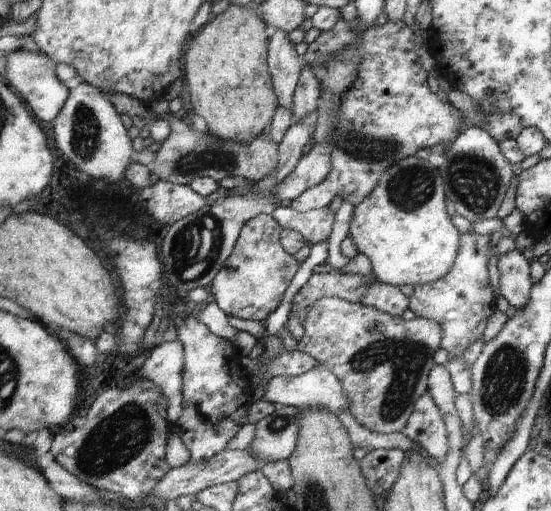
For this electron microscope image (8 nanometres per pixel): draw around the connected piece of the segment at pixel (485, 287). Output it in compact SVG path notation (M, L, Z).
M463 234L461 252L451 273L437 282L415 287L410 296L411 310L418 317L435 320L445 328L443 349L447 349L452 359L462 357L467 348L484 338L491 318L499 314L499 302L495 299L490 274L490 258L487 256L490 242L489 235Z

